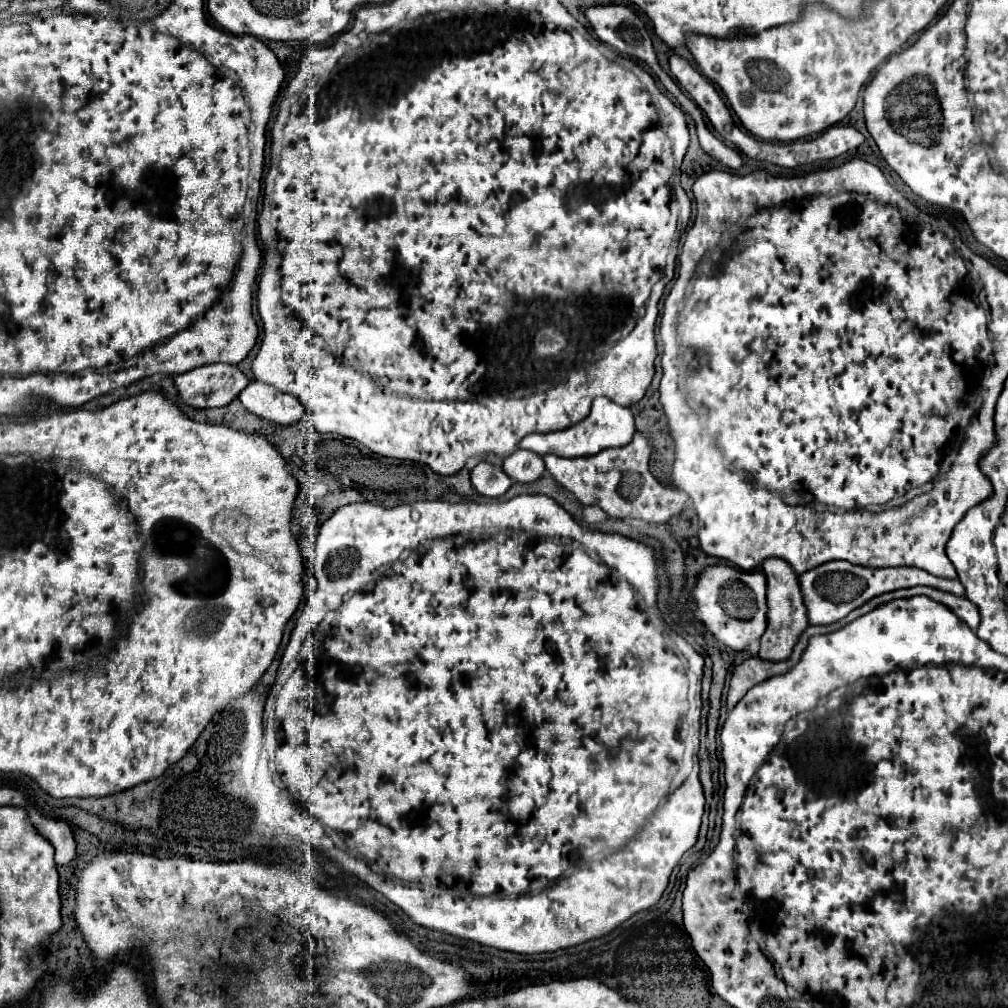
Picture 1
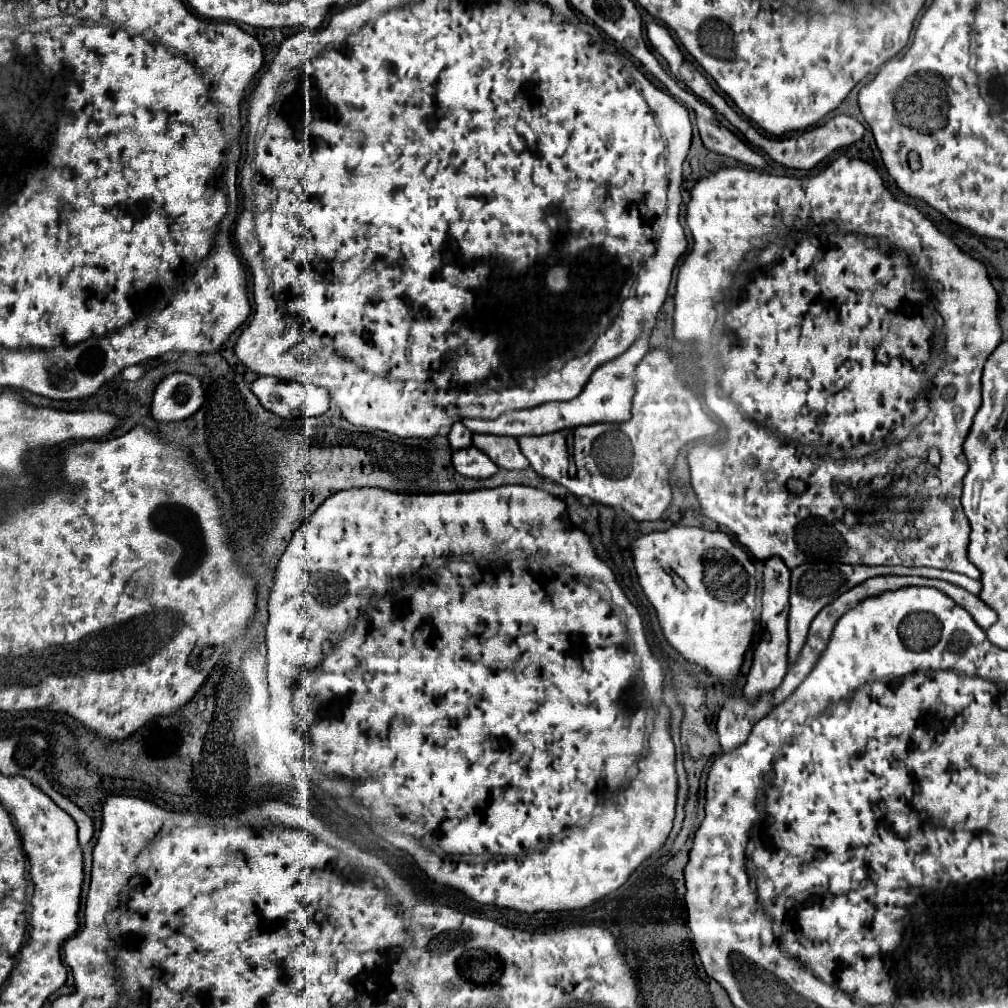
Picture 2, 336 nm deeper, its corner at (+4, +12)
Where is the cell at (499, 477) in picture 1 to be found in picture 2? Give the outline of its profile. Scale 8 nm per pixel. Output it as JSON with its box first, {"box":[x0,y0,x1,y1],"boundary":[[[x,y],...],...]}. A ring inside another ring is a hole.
{"box":[452,446,498,478],"boundary":[[[470,446],[464,450],[456,450],[452,454],[452,464],[456,468],[456,472],[460,472],[462,476],[468,478],[490,478],[492,474],[498,472],[498,466],[478,448]]]}

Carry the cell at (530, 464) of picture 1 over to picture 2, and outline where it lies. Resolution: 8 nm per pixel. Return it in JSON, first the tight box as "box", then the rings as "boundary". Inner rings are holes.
{"box":[474,434,530,470],"boundary":[[[474,434],[474,446],[478,450],[482,450],[498,468],[524,470],[530,466],[526,456],[520,452],[516,438],[492,436],[492,434]]]}

